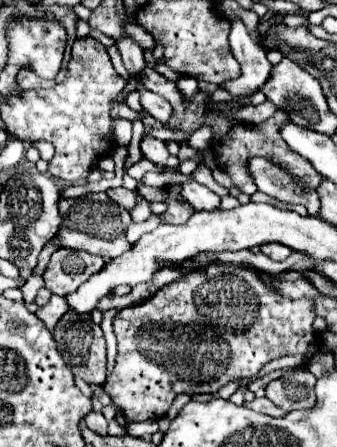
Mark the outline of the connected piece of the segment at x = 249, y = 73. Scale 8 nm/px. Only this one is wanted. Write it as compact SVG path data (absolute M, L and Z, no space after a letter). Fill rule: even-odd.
M238 16L230 18L230 26L232 26L230 36L228 36L230 48L242 68L242 74L236 80L226 82L224 86L234 96L246 96L246 94L256 92L268 80L272 64L268 62L266 52L252 40L244 22Z

